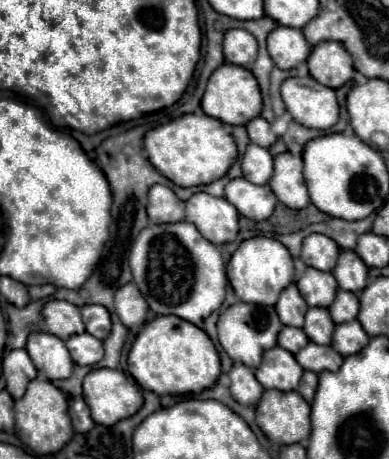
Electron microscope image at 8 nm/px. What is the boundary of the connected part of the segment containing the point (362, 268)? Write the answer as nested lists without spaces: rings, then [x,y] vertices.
[[[342,250],[332,274],[334,274],[340,290],[360,292],[366,286],[368,266],[360,260],[360,256],[354,250]]]

